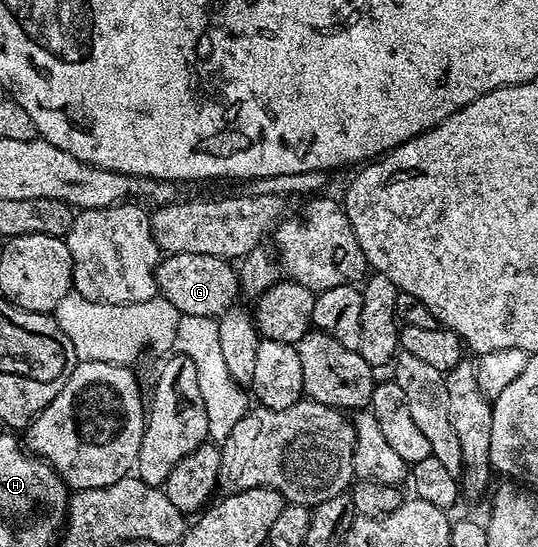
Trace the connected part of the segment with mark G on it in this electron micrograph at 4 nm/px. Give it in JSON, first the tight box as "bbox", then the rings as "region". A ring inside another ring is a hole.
{"bbox":[154,253,236,318],"region":[[[171,253],[163,256],[154,268],[154,278],[159,294],[176,307],[184,316],[208,316],[217,318],[235,304],[236,269],[229,260],[216,255],[192,255]],[[232,265],[232,266],[230,266]]]}

